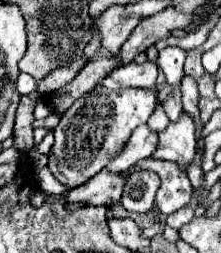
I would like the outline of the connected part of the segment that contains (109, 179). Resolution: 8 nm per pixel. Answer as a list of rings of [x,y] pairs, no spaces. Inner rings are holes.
[[[101,171],[99,175],[95,175],[93,179],[89,179],[89,183],[71,189],[69,193],[65,193],[69,203],[75,201],[83,201],[89,205],[111,205],[117,203],[121,199],[123,193],[123,185],[125,185],[125,175],[127,173],[111,173],[111,171]]]

